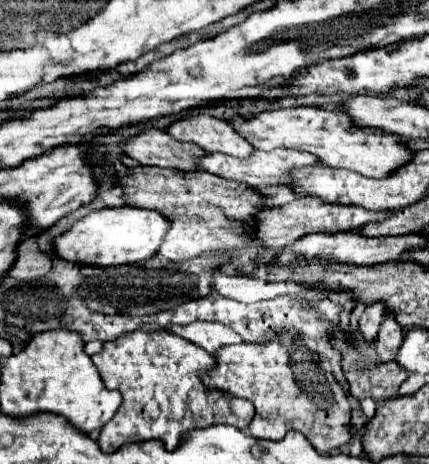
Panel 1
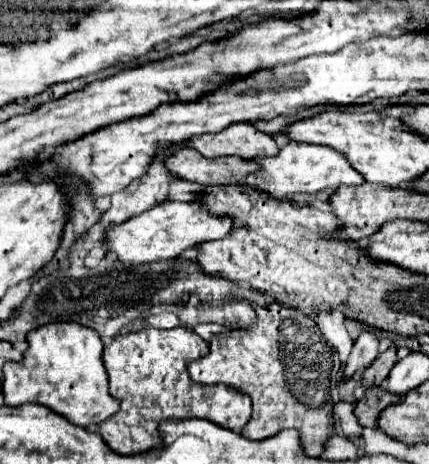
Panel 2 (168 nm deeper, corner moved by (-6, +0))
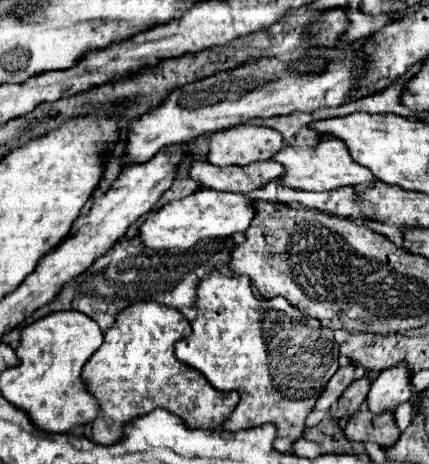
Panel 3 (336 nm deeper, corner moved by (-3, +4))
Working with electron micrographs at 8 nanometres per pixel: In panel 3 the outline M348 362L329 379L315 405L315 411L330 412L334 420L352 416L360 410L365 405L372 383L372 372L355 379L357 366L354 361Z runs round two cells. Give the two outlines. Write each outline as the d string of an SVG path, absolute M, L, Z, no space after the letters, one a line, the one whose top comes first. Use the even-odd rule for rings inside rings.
M348 360L349 363L343 365L335 375L329 379L323 394L318 397L315 411L330 412L332 405L337 402L344 391L349 388L349 385L355 379L355 370L357 369L354 361Z
M366 372L365 375L354 379L341 398L332 405L330 414L334 420L340 420L360 410L366 402L367 394L372 383L372 372Z

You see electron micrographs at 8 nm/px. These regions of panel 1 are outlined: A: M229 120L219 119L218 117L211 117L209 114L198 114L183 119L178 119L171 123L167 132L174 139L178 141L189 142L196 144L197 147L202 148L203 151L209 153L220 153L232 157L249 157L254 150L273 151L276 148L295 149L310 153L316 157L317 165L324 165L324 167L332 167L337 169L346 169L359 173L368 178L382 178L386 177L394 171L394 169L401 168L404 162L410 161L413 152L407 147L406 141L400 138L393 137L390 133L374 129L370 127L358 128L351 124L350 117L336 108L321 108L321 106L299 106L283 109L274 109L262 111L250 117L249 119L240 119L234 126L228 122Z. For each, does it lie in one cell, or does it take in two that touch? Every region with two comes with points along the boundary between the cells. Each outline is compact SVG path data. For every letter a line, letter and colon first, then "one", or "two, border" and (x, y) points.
A: two, border (235, 126), (234, 129), (254, 149)

